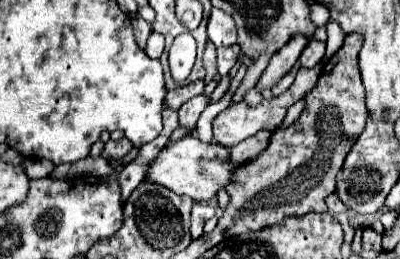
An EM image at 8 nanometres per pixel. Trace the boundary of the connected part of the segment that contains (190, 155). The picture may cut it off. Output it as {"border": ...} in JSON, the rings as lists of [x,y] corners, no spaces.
{"border":[[[188,135],[180,141],[168,143],[160,151],[160,155],[150,163],[144,181],[162,185],[176,195],[188,195],[194,201],[208,201],[216,197],[218,189],[224,189],[224,183],[228,183],[234,169],[236,165],[230,163],[226,147],[220,147],[218,143],[202,143],[198,137]]]}

